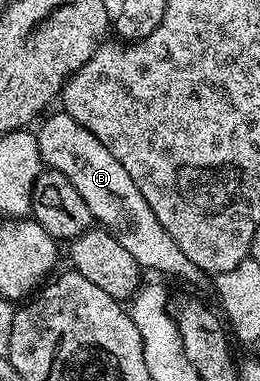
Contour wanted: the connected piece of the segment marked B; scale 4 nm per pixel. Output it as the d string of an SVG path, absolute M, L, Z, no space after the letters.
M63 111L50 116L36 131L36 147L41 162L49 169L56 169L70 179L78 190L78 195L86 202L93 220L108 229L120 225L116 231L122 247L130 252L142 269L152 269L172 277L188 281L196 287L211 286L212 279L196 263L182 253L178 243L158 222L158 217L151 211L149 203L142 196L142 191L134 184L122 163L107 151L106 147L86 127Z

